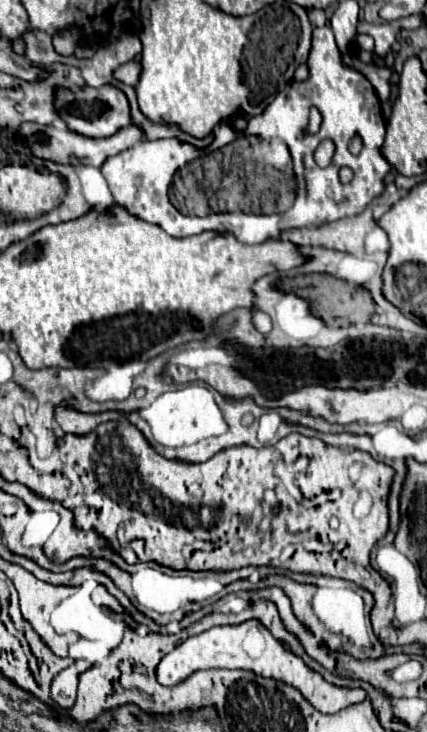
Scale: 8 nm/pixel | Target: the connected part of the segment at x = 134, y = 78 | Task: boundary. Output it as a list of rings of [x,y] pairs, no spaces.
[[[128,61],[124,65],[120,65],[114,73],[114,77],[126,85],[132,85],[136,87],[138,85],[138,79],[140,79],[140,73],[142,73],[142,65],[136,63],[136,61]]]

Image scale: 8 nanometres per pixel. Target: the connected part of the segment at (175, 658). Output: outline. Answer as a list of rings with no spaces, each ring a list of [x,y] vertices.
[[[250,619],[238,625],[218,625],[208,631],[202,631],[198,635],[188,637],[180,645],[176,645],[168,655],[164,655],[156,667],[156,679],[162,685],[176,685],[184,681],[190,673],[198,669],[212,669],[212,667],[224,667],[224,669],[248,669],[264,677],[274,677],[278,681],[290,683],[296,689],[302,691],[302,695],[322,713],[338,713],[340,709],[360,703],[366,697],[366,691],[356,687],[338,687],[328,683],[320,673],[310,669],[302,657],[292,653],[282,641],[278,641],[260,621]]]

